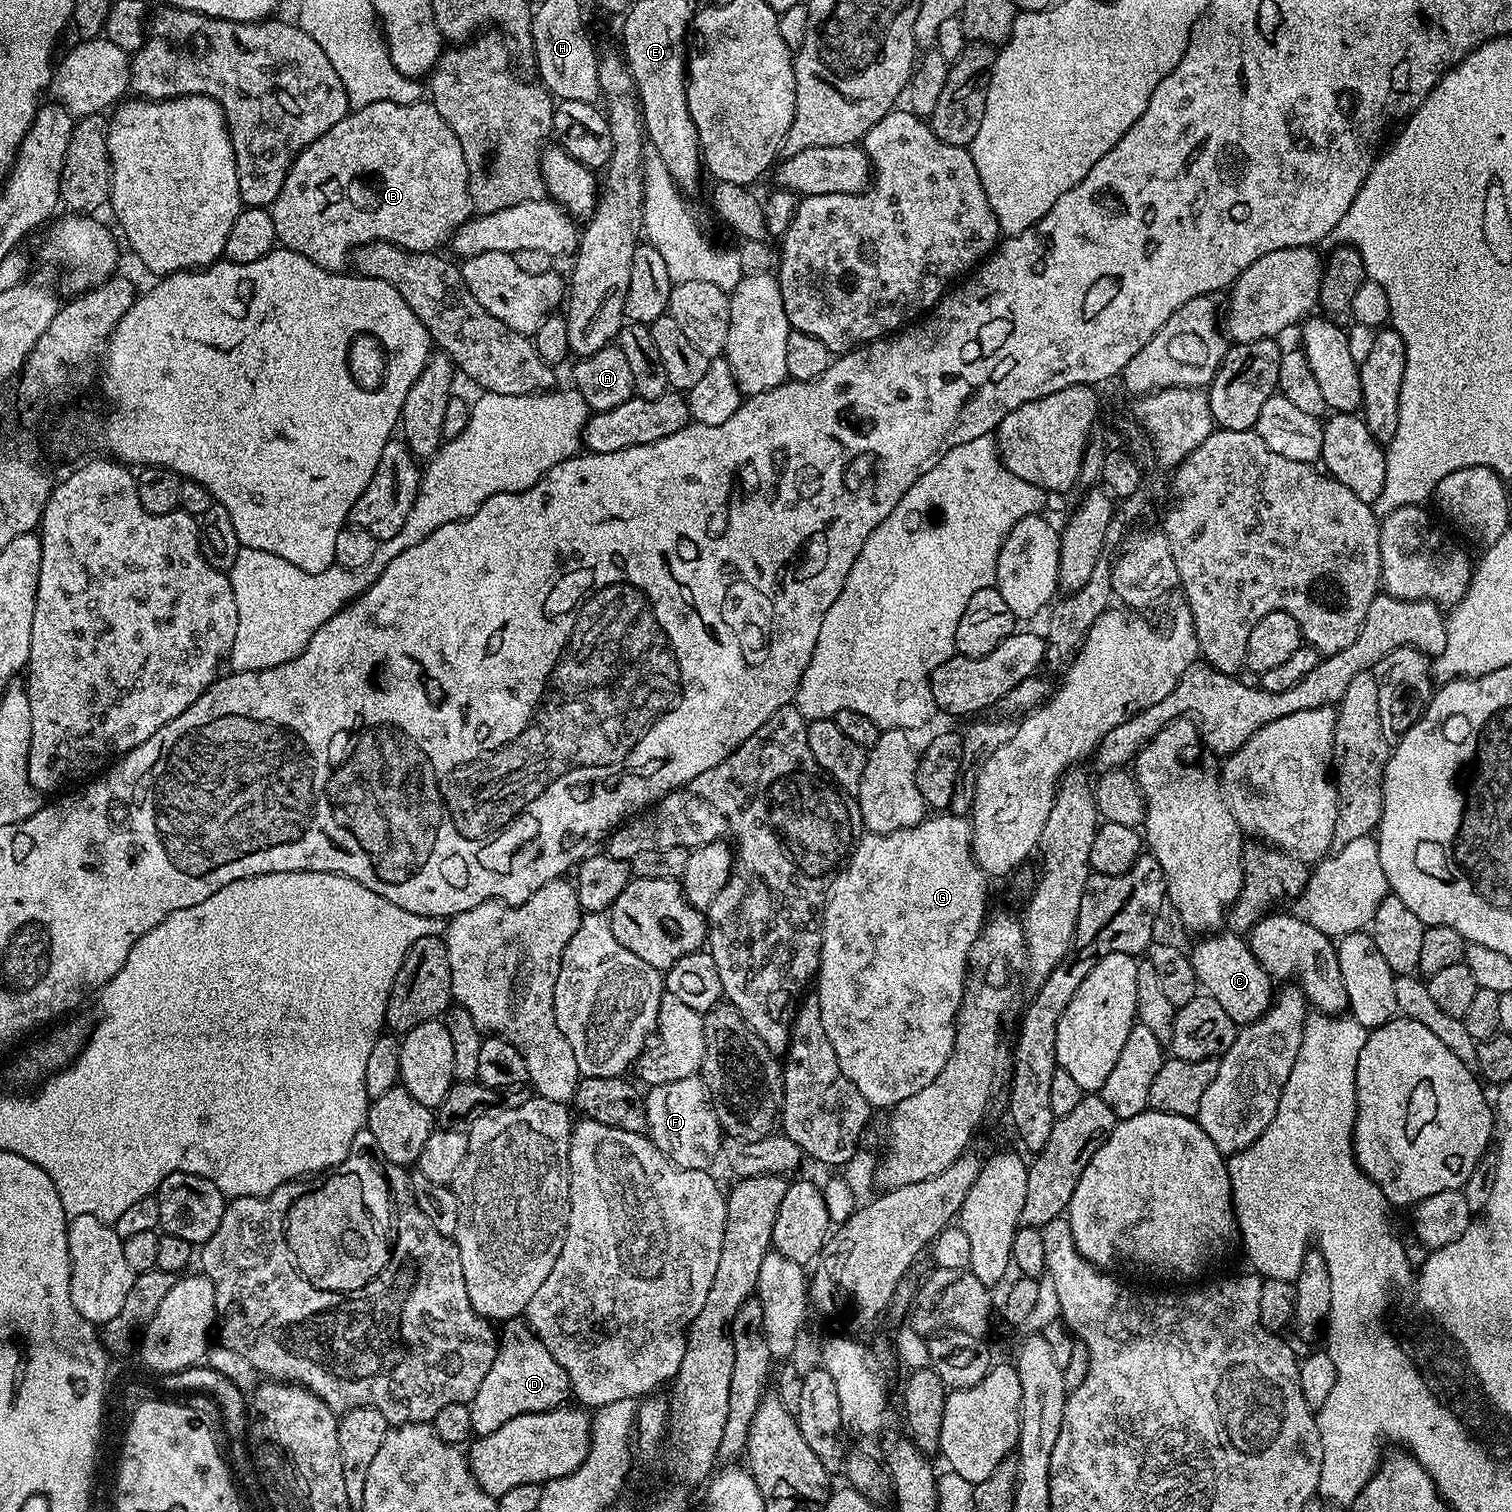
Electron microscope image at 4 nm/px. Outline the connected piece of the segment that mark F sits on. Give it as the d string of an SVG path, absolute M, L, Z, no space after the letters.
M699 1075L690 1078L678 1078L678 1082L653 1084L644 1096L646 1106L646 1135L669 1159L682 1168L692 1170L707 1170L719 1159L723 1149L724 1131L717 1120L716 1112Z

